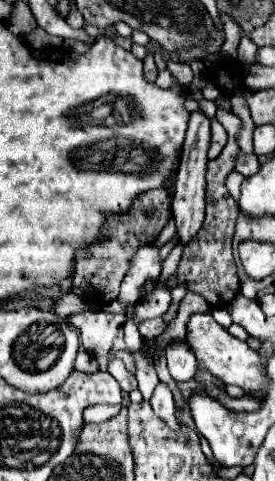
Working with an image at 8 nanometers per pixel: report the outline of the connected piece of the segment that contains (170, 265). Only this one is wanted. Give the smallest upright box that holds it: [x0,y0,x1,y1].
[158,243,182,287]

